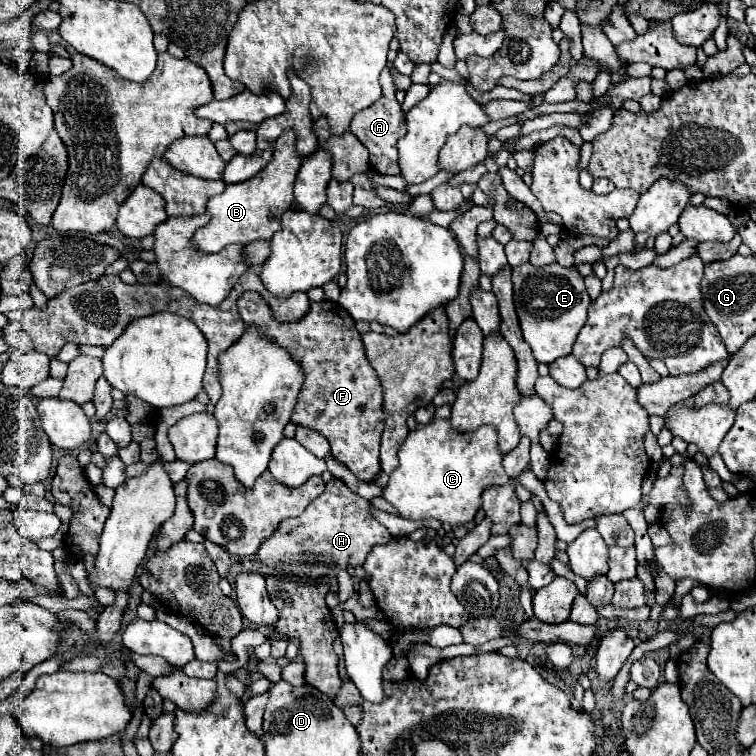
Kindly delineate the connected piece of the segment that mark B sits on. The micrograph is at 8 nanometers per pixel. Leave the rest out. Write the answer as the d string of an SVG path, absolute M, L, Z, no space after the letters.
M284 131L274 145L274 155L268 161L268 165L258 171L252 179L236 185L226 185L224 193L212 197L208 201L208 213L212 215L210 223L196 231L192 243L206 251L206 253L218 253L226 245L240 243L248 245L258 239L270 239L276 231L282 229L280 219L282 213L288 211L294 203L294 179L300 169L302 157L296 151L296 135L294 131Z

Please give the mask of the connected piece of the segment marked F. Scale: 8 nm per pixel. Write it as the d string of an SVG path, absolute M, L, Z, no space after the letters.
M246 291L238 299L238 311L246 327L252 323L260 327L272 341L288 349L306 373L306 381L292 413L292 423L310 425L322 433L338 463L346 465L360 481L374 481L380 473L378 449L384 431L384 397L380 379L364 355L364 343L354 327L354 319L350 319L340 303L320 301L310 303L310 311L302 319L294 323L278 323L272 317L268 303L254 291Z

